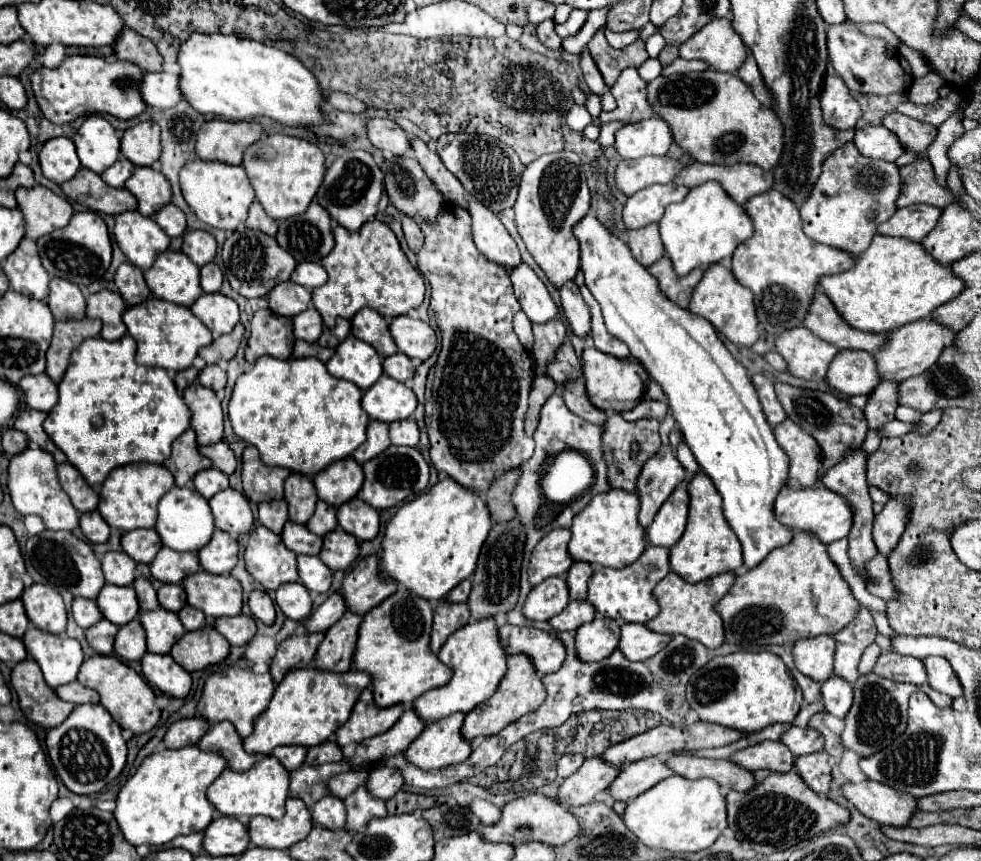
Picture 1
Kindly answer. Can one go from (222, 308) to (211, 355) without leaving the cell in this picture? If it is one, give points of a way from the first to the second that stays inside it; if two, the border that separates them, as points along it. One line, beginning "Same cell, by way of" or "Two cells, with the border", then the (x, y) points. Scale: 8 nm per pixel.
Two cells, with the border (214, 338), (220, 337), (221, 335), (228, 335), (229, 333), (231, 333), (231, 331), (233, 331), (235, 325), (237, 325), (238, 322), (240, 322)

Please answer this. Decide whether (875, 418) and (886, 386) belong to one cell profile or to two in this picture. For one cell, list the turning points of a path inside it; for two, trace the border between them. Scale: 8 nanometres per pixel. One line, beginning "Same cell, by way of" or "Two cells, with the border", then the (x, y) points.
Same cell, by way of (873, 414)

